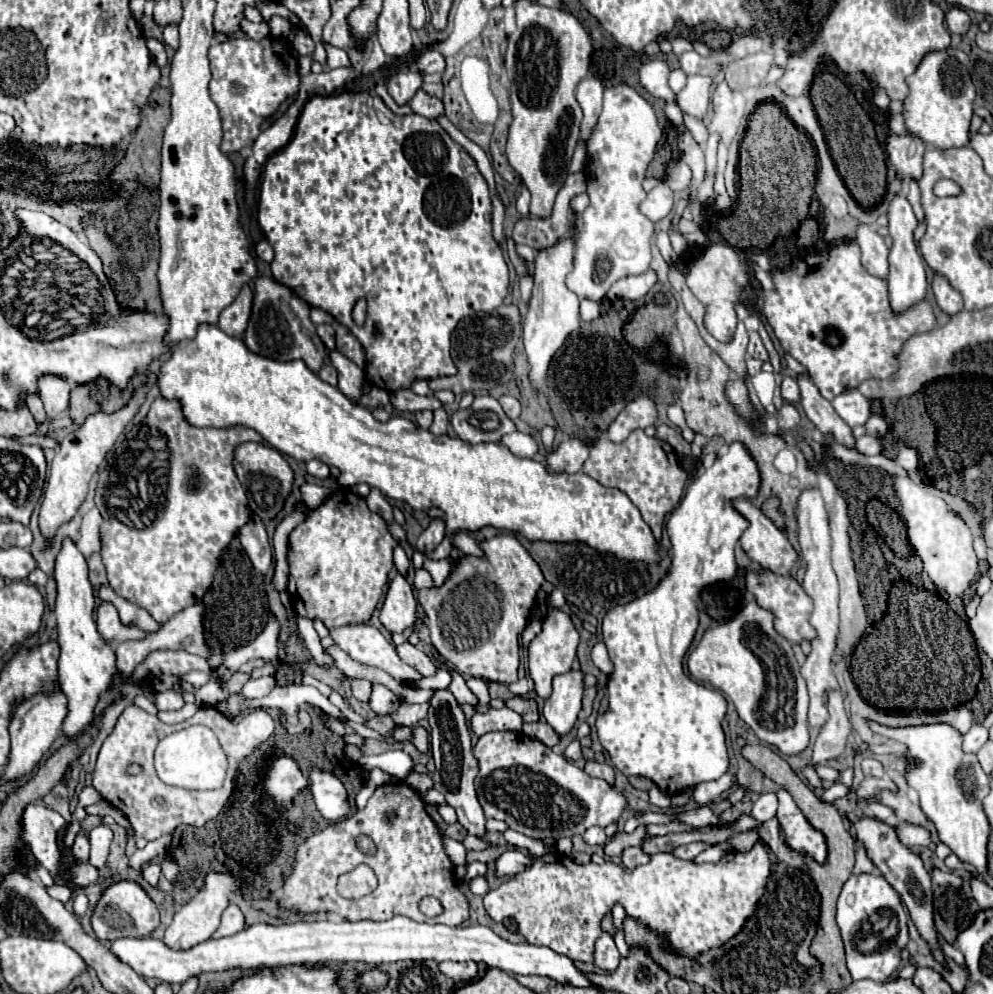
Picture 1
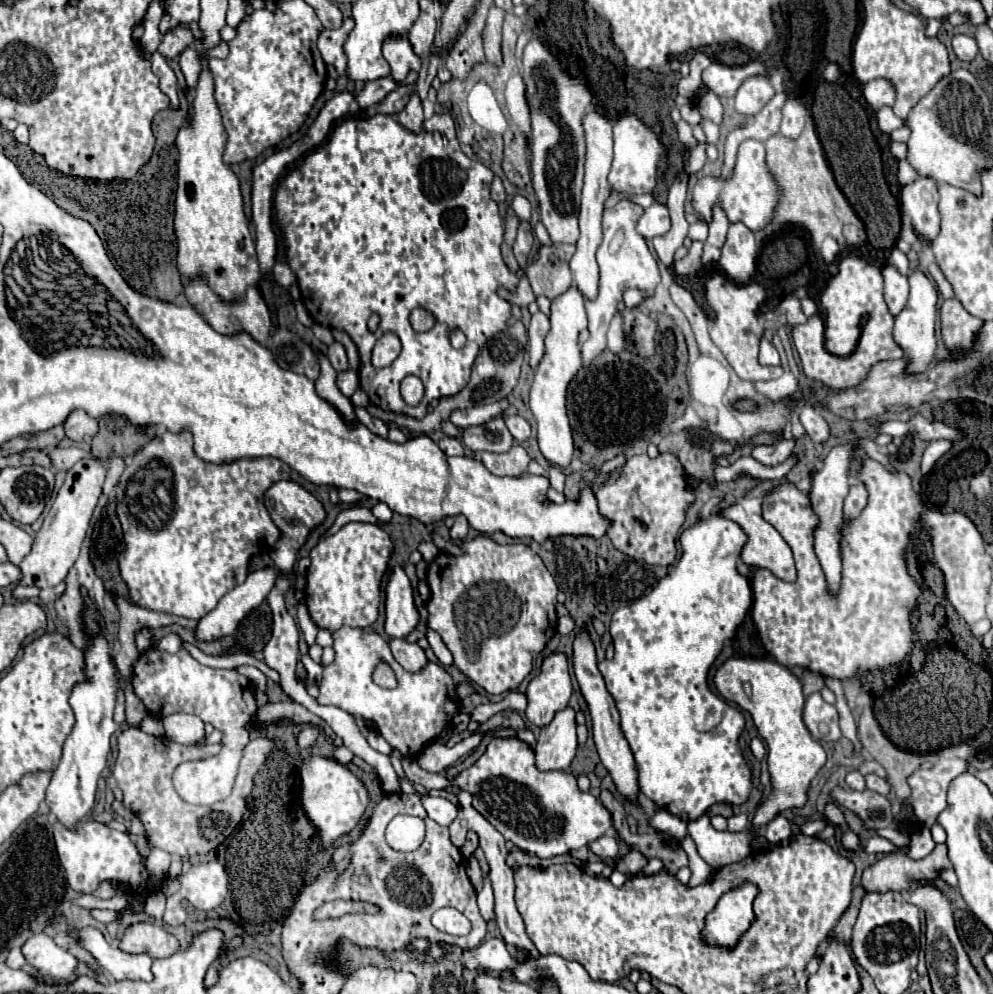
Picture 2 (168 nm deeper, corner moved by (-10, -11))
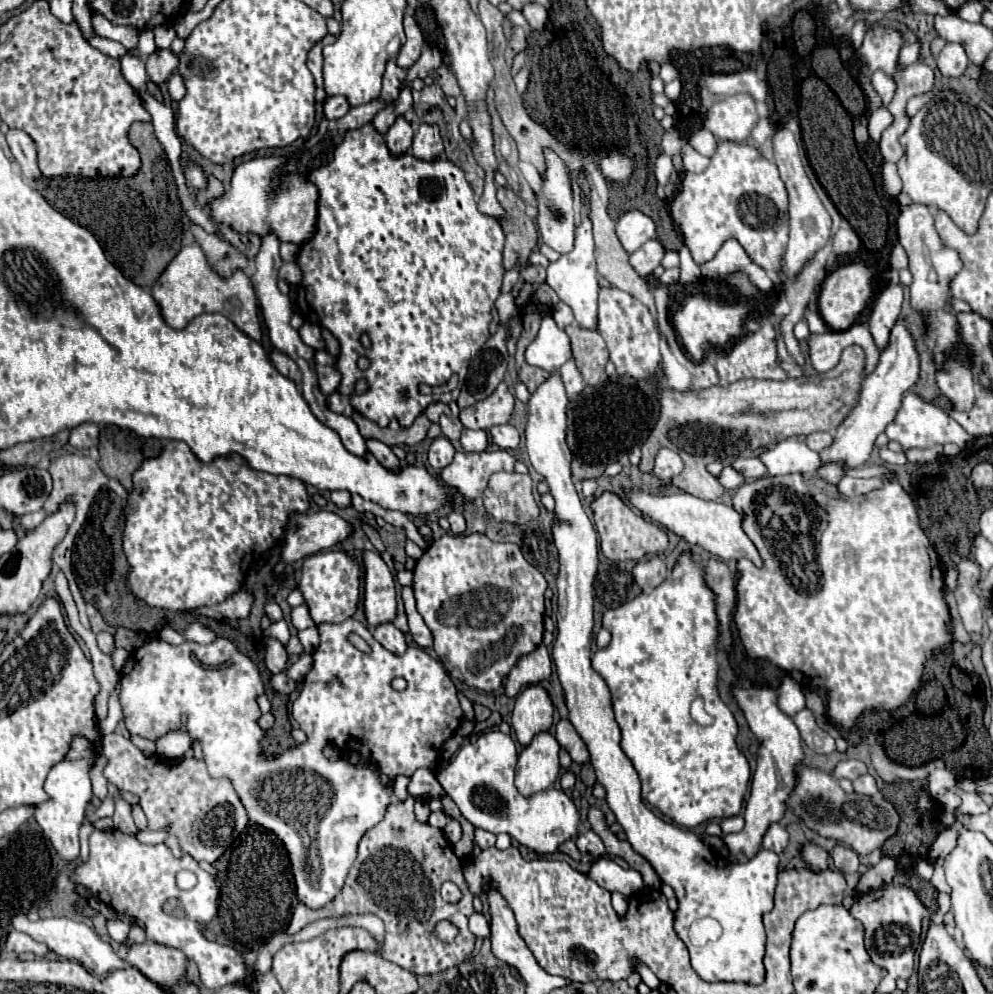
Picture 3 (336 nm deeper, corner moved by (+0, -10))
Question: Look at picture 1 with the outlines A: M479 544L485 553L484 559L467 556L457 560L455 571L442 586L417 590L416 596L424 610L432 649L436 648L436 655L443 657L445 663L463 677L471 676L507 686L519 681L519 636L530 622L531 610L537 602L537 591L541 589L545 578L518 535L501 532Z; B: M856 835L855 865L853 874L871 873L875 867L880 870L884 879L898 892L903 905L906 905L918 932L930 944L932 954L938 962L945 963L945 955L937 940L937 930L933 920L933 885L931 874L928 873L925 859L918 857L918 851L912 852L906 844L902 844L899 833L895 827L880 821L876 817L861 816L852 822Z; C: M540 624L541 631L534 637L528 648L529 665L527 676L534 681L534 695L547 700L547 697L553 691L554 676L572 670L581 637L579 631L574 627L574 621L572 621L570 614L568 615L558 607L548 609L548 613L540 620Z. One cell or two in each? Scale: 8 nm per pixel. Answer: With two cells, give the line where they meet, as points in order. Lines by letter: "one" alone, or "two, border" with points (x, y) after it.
A: one
B: two, border (857, 842), (864, 848), (865, 854), (875, 866)
C: one

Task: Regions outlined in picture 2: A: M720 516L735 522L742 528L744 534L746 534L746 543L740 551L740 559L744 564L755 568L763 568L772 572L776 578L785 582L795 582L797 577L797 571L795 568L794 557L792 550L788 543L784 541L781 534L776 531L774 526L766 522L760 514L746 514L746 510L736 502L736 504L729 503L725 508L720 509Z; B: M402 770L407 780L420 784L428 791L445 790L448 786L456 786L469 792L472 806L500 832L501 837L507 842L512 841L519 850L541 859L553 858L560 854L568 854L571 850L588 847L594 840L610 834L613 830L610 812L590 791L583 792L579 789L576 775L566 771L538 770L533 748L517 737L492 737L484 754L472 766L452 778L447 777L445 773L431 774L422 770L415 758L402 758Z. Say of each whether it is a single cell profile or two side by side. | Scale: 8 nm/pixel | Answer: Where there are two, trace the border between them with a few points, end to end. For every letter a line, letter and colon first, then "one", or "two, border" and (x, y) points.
A: one
B: one

